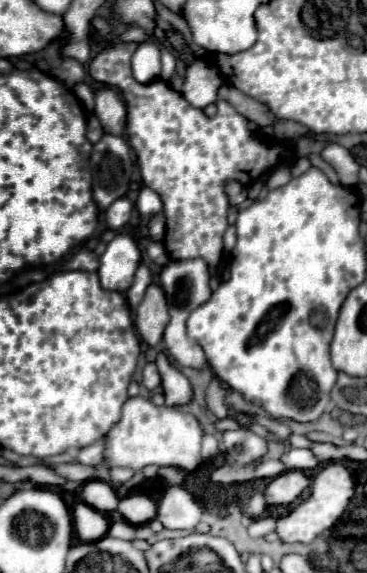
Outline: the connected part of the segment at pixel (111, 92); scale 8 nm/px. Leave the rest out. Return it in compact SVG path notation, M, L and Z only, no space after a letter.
M102 87L96 93L96 117L100 119L104 131L110 131L114 135L122 135L126 127L126 105L120 93L112 87Z

